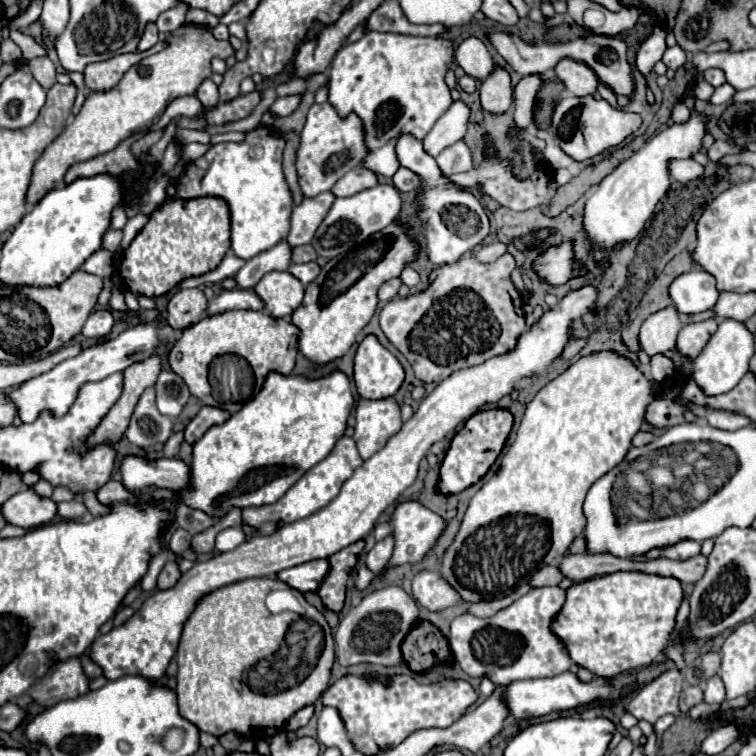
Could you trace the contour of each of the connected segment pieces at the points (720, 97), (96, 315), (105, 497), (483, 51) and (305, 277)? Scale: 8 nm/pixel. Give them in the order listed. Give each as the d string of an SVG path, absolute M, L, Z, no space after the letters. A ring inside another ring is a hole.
M724 83L724 85L720 85L720 87L712 93L712 97L708 99L708 103L712 103L712 105L728 103L728 101L732 99L732 95L734 95L734 89L732 89L728 83Z
M94 311L86 319L82 335L90 337L90 339L100 339L100 337L106 337L110 333L112 325L114 325L114 317L110 311Z
M109 480L103 487L96 491L97 499L104 505L112 505L120 502L131 501L137 499L132 493L127 491L121 482Z
M478 37L464 39L458 45L458 49L454 53L454 59L464 69L464 73L474 77L474 79L486 79L496 67L488 47Z
M316 261L302 263L302 265L292 263L292 265L288 267L288 271L290 271L294 277L298 277L304 285L308 285L308 283L312 283L312 281L318 277L318 273L320 273L320 265L318 265Z

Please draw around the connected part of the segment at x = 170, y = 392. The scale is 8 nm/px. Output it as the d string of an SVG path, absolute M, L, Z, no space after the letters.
M164 369L158 375L154 389L156 389L156 405L158 405L160 413L170 415L170 417L178 417L190 397L188 385L174 371Z

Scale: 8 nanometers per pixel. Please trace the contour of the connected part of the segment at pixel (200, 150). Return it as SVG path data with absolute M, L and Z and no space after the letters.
M190 143L190 145L184 145L184 147L182 147L182 159L184 159L186 163L190 163L190 161L194 161L194 159L202 157L206 151L208 151L208 145Z

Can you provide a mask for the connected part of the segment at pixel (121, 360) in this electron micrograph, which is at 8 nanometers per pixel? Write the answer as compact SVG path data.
M156 321L130 327L130 329L122 331L116 339L112 339L112 341L108 341L104 345L86 347L78 357L72 357L72 359L56 365L48 373L44 373L40 377L34 377L34 379L30 379L30 381L26 381L26 383L22 383L18 387L12 387L6 393L16 403L18 415L20 415L20 419L24 423L32 423L42 409L50 409L54 415L60 417L70 409L70 405L76 399L78 389L86 381L100 381L100 379L104 379L104 377L108 377L108 375L112 375L116 371L124 371L134 361L144 361L150 355L158 353L158 347L160 347L162 341L168 341L168 345L172 345L178 339L178 335L180 335L180 331L174 331L166 323L156 323Z

